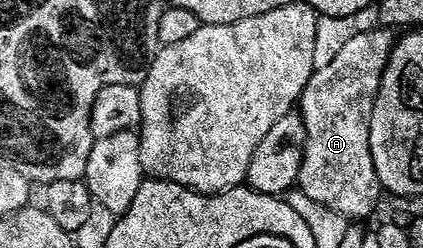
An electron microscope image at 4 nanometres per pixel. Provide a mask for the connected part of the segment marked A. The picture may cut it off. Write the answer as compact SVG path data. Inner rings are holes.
M381 27L374 31L366 31L366 35L357 35L355 39L350 39L350 43L346 43L346 48L335 57L334 63L329 63L327 67L317 69L313 73L310 83L306 87L306 91L300 97L298 112L306 123L306 151L302 159L302 171L300 172L300 180L298 182L299 192L305 193L310 199L314 199L316 203L322 203L322 207L330 207L330 211L338 211L338 215L349 219L364 219L360 217L370 216L375 211L376 204L380 201L380 193L382 194L378 171L374 167L374 155L370 151L370 123L374 115L376 100L380 94L380 84L384 78L386 67L390 63L392 48L396 46L397 40L397 34L387 27Z

